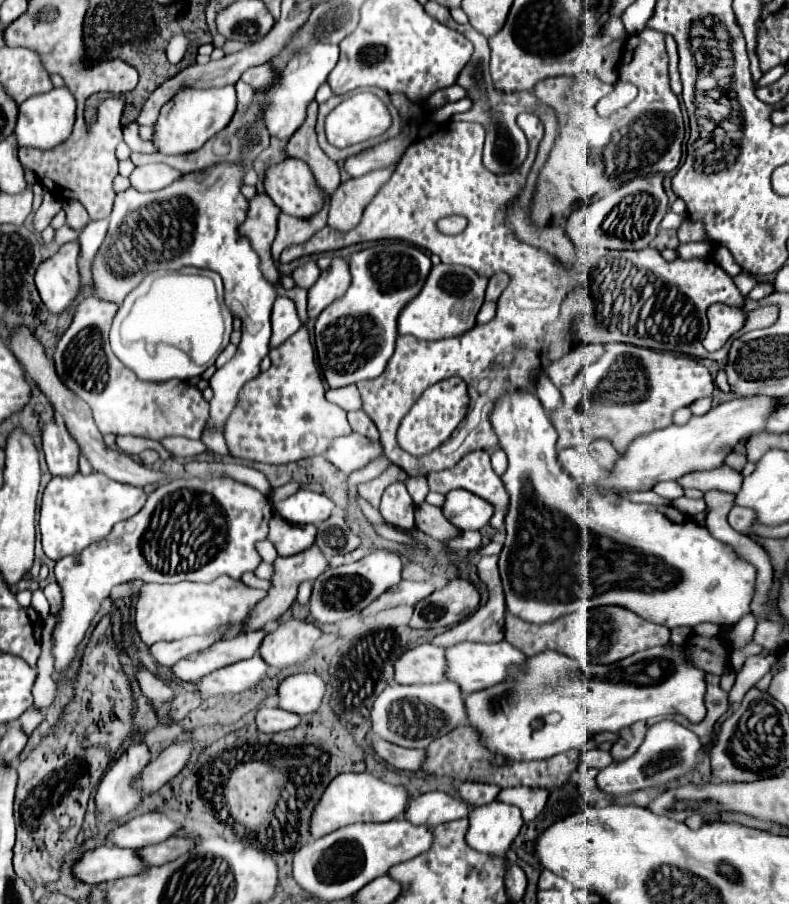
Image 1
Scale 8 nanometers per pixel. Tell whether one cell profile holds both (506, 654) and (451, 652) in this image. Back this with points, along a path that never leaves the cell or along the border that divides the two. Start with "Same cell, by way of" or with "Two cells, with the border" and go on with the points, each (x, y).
Same cell, by way of (479, 656)

